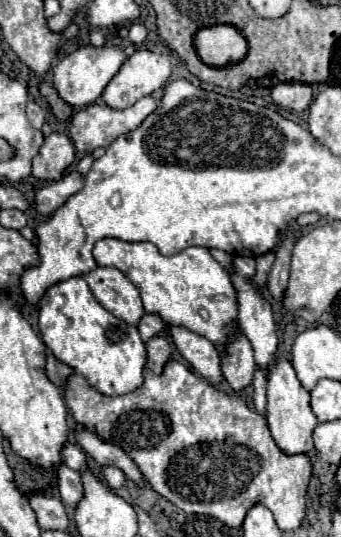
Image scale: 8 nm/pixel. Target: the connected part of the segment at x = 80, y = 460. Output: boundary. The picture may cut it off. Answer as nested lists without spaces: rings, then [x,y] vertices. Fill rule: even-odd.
[[[66,445],[62,449],[62,457],[64,457],[64,465],[68,465],[70,469],[76,469],[80,473],[84,473],[88,469],[88,461],[86,461],[86,453],[78,447],[78,445]]]

